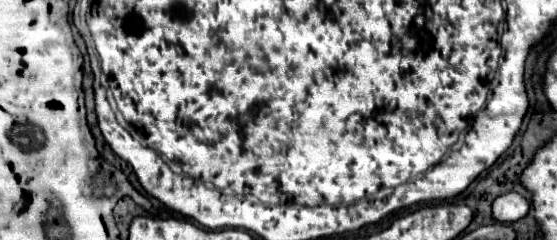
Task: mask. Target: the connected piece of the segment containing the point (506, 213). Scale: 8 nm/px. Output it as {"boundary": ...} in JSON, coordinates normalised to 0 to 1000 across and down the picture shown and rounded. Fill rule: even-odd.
{"boundary":[[[930,800],[894,817],[883,842],[883,908],[894,933],[919,933],[919,925],[941,908],[948,892],[948,875],[952,875],[952,842]]]}

